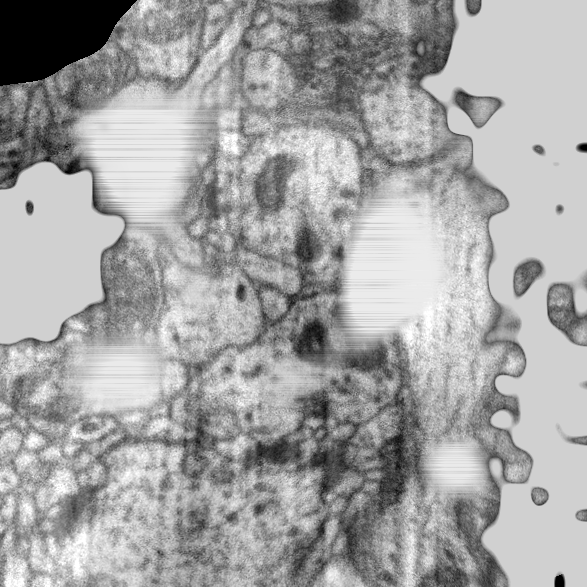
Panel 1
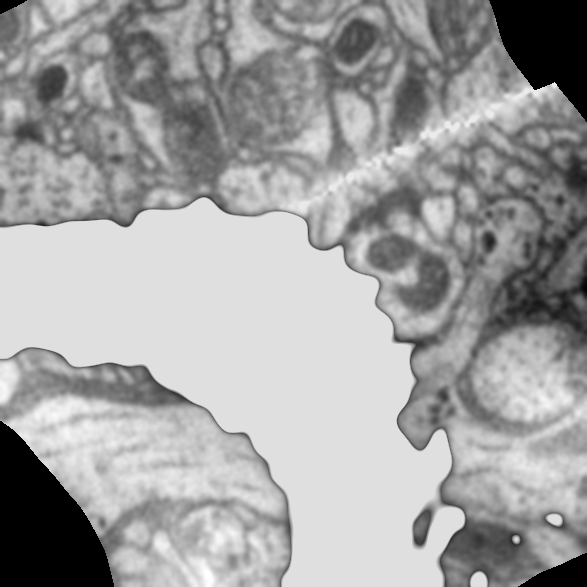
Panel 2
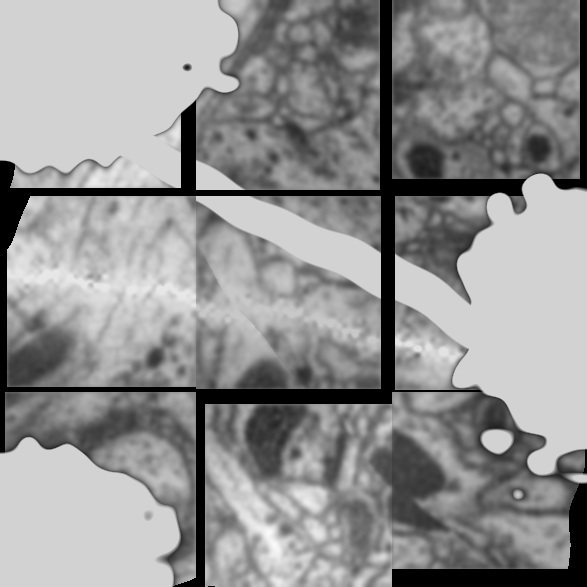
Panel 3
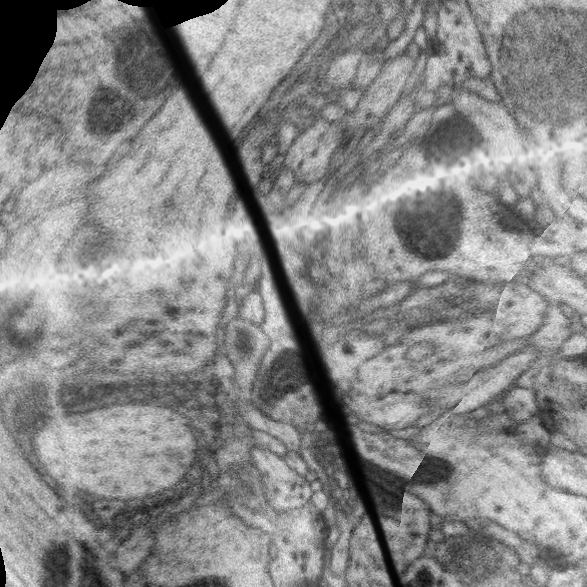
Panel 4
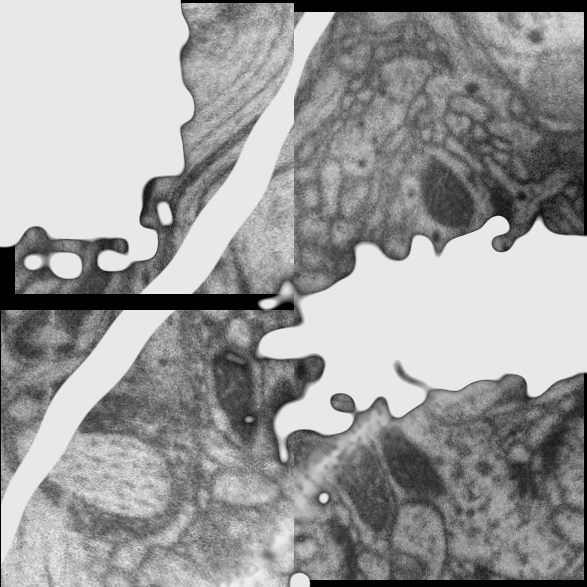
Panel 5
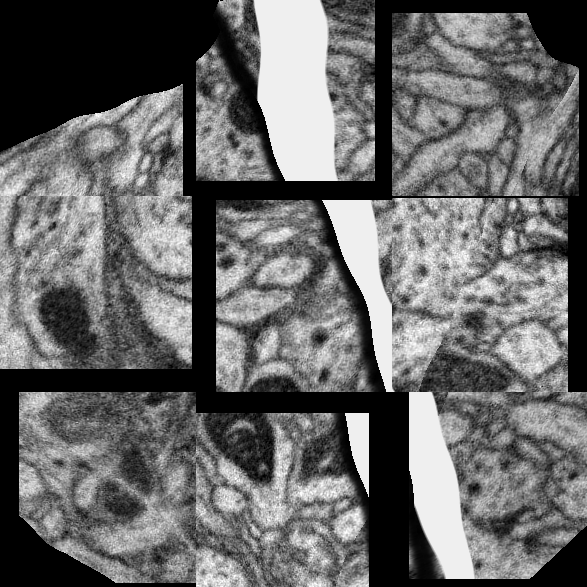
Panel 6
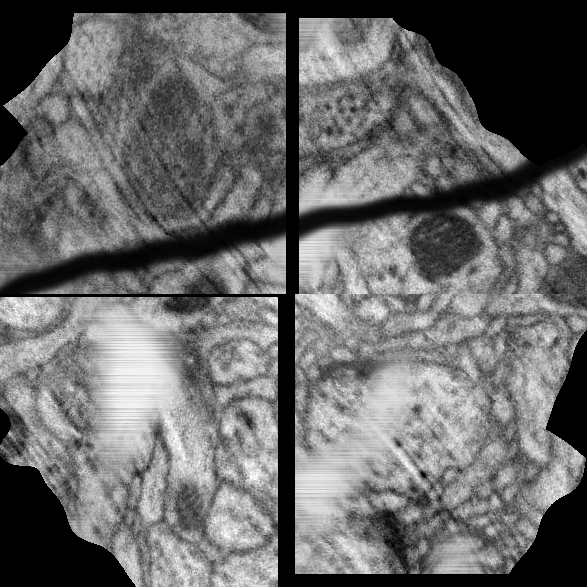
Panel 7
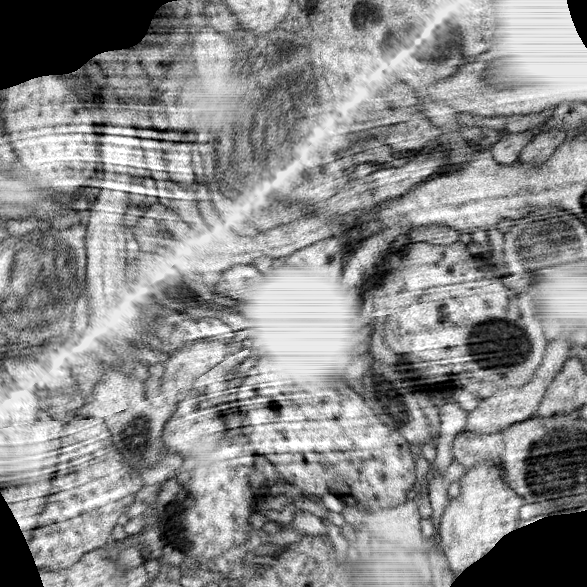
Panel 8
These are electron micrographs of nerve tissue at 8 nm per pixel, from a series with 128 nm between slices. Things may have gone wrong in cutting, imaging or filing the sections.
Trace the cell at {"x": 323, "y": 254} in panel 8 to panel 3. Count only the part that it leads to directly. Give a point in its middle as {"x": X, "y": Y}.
{"x": 281, "y": 277}

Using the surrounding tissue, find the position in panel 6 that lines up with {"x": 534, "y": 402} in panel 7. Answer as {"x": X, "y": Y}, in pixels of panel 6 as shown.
{"x": 500, "y": 86}

